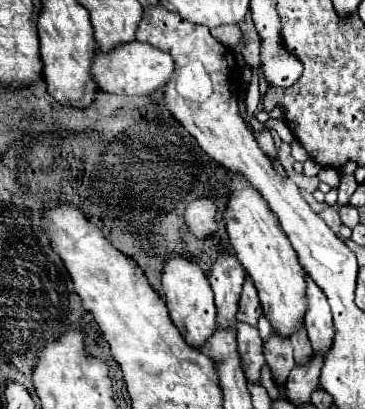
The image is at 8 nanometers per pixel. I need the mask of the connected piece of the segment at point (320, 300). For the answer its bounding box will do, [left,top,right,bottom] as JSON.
[305,277,335,359]

